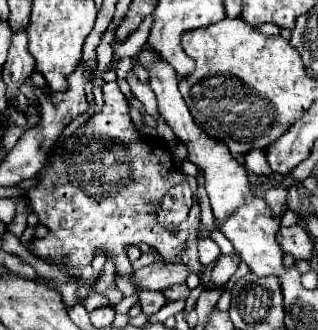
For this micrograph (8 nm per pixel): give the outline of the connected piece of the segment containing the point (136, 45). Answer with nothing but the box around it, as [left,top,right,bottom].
[108,17,152,71]

